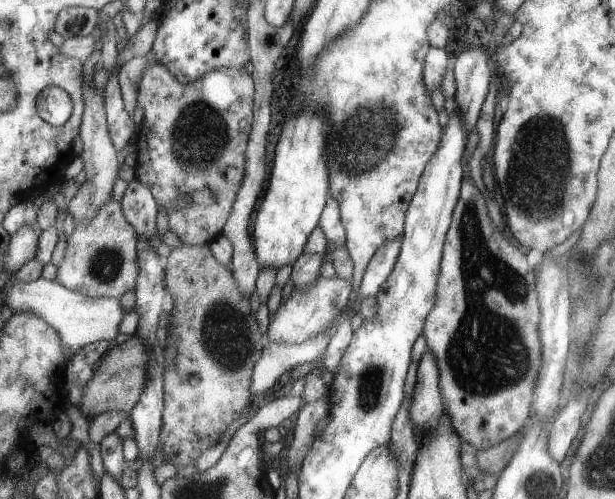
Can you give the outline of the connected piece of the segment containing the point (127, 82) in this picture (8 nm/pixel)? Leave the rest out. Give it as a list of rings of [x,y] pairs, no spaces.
[[[146,55],[133,57],[127,61],[119,70],[119,86],[121,87],[121,98],[125,110],[133,117],[135,106],[138,104],[137,97],[141,90],[142,77],[147,71],[149,60]]]

